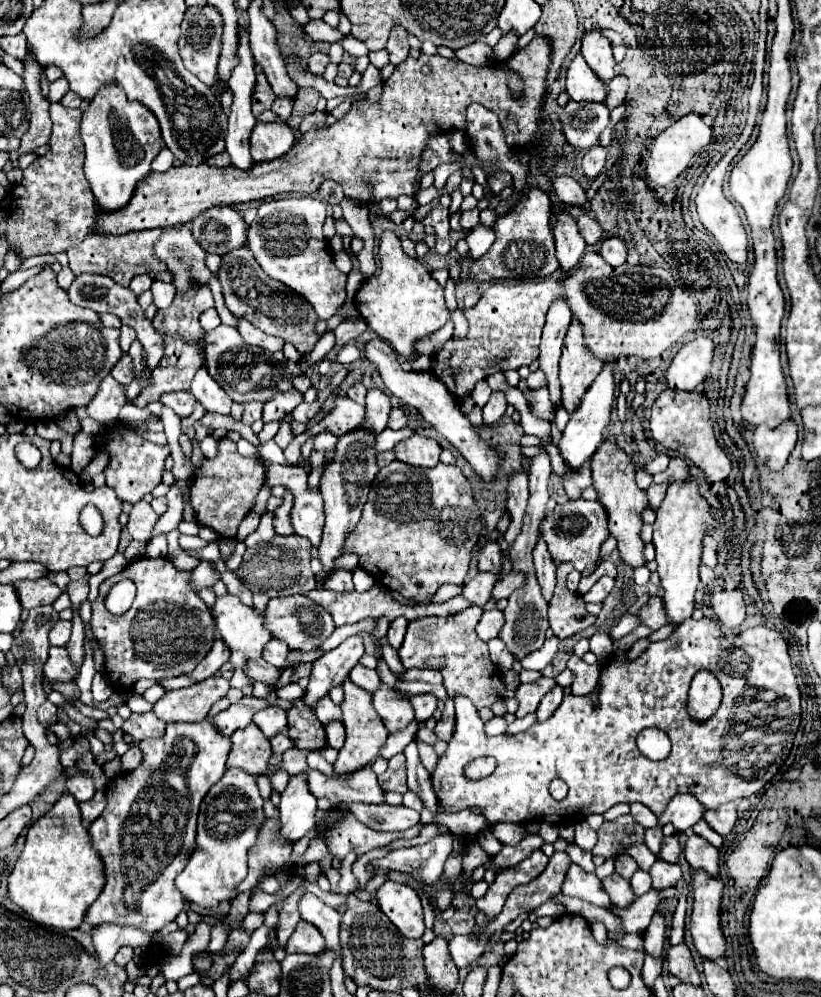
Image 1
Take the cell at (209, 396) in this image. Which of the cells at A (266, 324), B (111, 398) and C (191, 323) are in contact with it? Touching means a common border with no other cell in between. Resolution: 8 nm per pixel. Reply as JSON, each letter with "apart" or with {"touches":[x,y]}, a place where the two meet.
{"A":"apart","B":"apart","C":{"touches":[194,376]}}

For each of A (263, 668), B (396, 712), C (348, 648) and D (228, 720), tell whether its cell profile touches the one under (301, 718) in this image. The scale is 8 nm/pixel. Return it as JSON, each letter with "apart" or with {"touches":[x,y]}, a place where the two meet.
{"A":"apart","B":"apart","C":{"touches":[304,705]},"D":"apart"}

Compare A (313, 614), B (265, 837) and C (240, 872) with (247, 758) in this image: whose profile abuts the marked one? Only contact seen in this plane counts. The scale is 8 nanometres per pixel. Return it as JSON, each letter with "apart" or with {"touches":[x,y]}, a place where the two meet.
{"A":"apart","B":"apart","C":{"touches":[242,768]}}

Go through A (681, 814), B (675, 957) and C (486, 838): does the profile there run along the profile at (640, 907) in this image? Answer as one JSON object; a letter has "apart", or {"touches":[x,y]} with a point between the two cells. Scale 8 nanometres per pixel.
{"A":"apart","B":"apart","C":"apart"}

